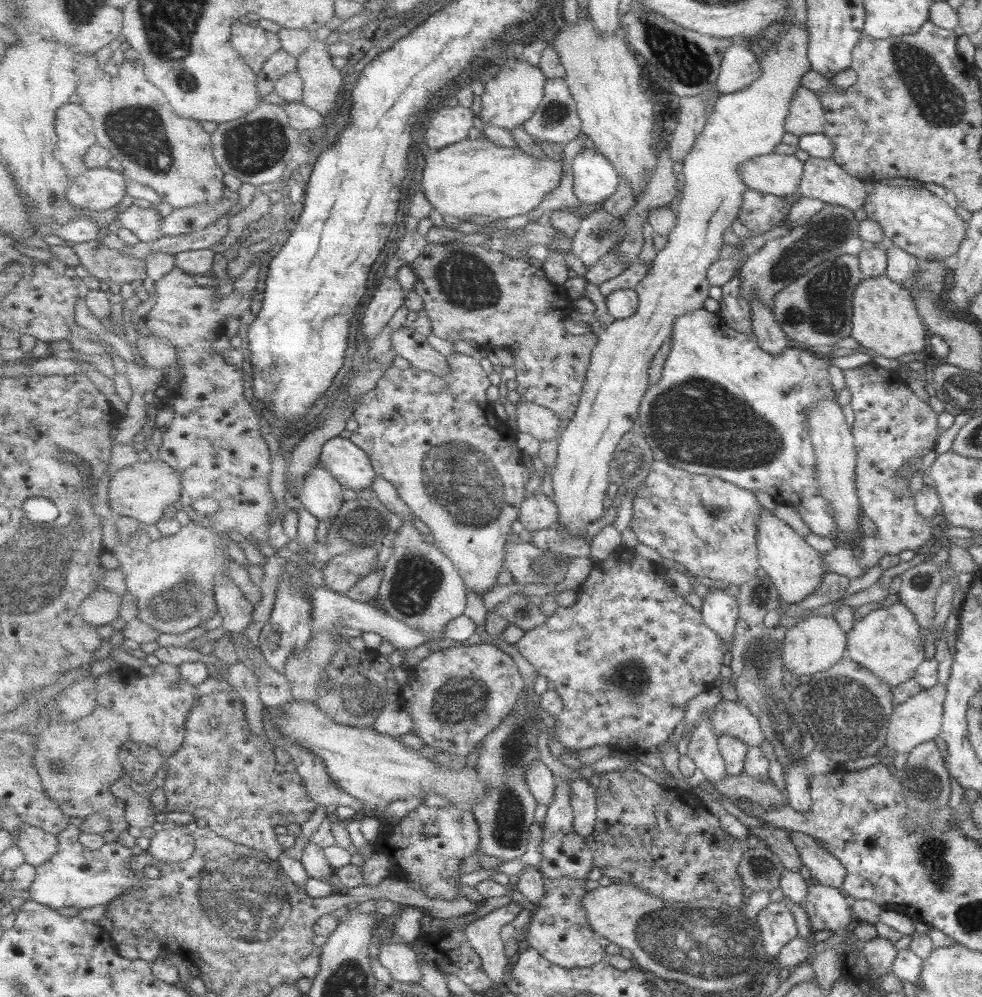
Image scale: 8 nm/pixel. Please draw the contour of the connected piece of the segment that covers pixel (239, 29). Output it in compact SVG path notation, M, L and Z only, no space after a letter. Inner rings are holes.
M252 22L248 24L234 23L231 40L233 48L257 74L261 72L264 64L282 48L278 34L273 34Z

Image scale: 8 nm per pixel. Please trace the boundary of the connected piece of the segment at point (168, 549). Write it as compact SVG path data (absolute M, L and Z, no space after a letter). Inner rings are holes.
M189 523L186 526L182 527L181 532L179 534L171 535L171 536L162 536L160 539L155 539L151 541L151 544L145 550L137 550L131 547L129 544L119 545L115 554L113 556L116 557L118 562L120 563L119 568L126 574L127 582L128 582L128 592L135 595L137 599L140 599L138 603L139 612L138 618L147 624L152 624L155 628L159 628L160 632L165 634L181 634L183 632L187 632L192 628L197 628L199 626L199 622L201 620L208 620L209 618L213 618L213 614L218 612L218 604L216 600L216 590L217 586L221 586L223 582L227 582L227 580L231 580L231 578L226 576L227 567L225 565L229 563L230 559L225 560L226 547L225 542L223 542L223 537L217 535L213 530L209 530L201 525L197 525L196 523Z

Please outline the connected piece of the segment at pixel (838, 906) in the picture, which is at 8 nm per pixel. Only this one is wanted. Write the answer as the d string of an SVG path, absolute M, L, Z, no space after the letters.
M814 881L809 883L801 908L812 932L830 930L834 934L843 933L851 929L855 921L839 888Z

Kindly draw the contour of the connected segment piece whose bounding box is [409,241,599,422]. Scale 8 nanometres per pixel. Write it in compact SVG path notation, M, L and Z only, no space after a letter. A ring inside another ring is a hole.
M447 241L439 243L438 245L429 243L419 258L409 266L417 278L413 290L422 297L424 310L426 311L429 320L432 322L433 335L449 341L457 339L473 339L477 341L477 344L488 344L492 348L504 347L505 349L515 351L517 357L514 367L518 372L518 377L516 378L518 382L516 391L521 396L521 399L540 404L545 408L553 409L556 412L556 415L564 422L568 422L574 417L577 409L580 407L580 400L585 383L588 382L588 368L592 363L592 354L594 348L598 345L599 337L596 334L574 335L569 332L568 328L565 328L565 321L569 318L570 313L574 311L573 296L569 296L569 292L565 291L565 287L550 281L546 270L541 264L528 264L528 262L523 262L522 259L513 259L511 256L503 254L503 251L493 251L482 244L472 245L461 243L460 241Z

